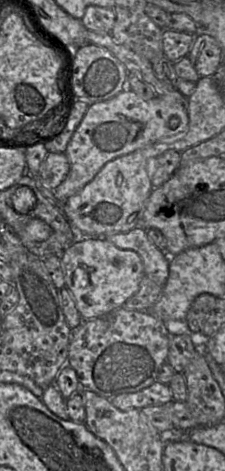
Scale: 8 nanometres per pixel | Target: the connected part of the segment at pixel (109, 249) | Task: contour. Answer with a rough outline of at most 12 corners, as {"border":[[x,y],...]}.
{"border":[[76,237],[60,256],[84,319],[139,289],[141,257],[102,237]]}

